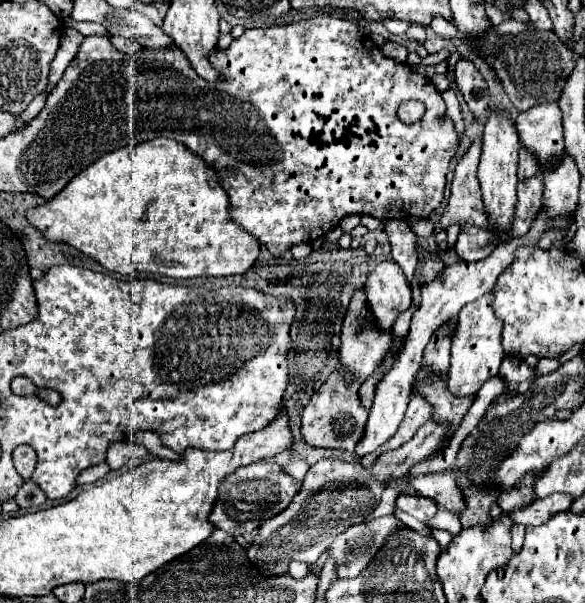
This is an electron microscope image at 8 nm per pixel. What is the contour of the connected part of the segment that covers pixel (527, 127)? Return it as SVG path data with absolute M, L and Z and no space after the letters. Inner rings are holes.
M539 104L529 112L519 112L515 126L521 144L535 150L541 170L553 156L565 150L559 104Z

